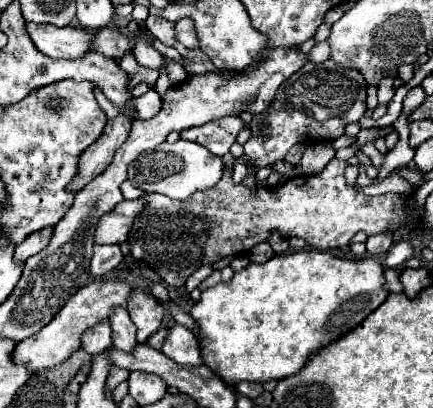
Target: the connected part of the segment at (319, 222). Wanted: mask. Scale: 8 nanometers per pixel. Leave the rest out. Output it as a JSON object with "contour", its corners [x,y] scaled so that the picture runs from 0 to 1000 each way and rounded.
{"contour":[[[769,385],[760,404],[732,424],[732,429],[686,429],[640,458],[612,458],[603,468],[575,463],[561,449],[538,449],[533,414],[520,414],[520,434],[473,473],[450,473],[436,493],[404,493],[367,473],[335,473],[335,507],[316,527],[303,566],[298,566],[298,625],[316,640],[339,645],[386,699],[418,703],[427,699],[427,684],[455,664],[473,645],[497,645],[529,625],[557,625],[575,620],[589,600],[603,591],[621,591],[626,571],[640,566],[649,581],[695,581],[704,586],[723,610],[778,610],[792,600],[806,600],[815,576],[829,566],[848,576],[871,576],[894,561],[921,561],[931,547],[945,556],[963,556],[963,522],[926,493],[912,473],[875,478],[875,483],[848,483],[838,473],[820,473],[801,444],[797,444],[797,414],[801,395],[783,395]]]}

